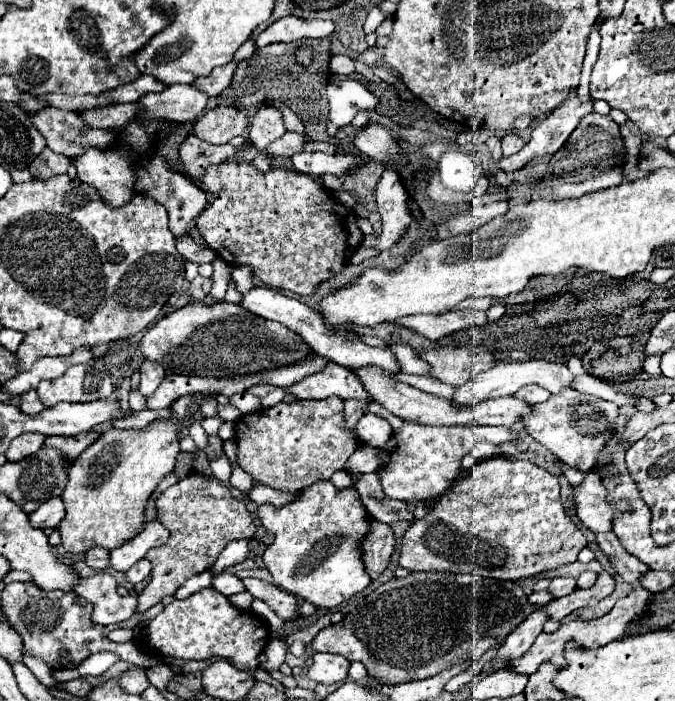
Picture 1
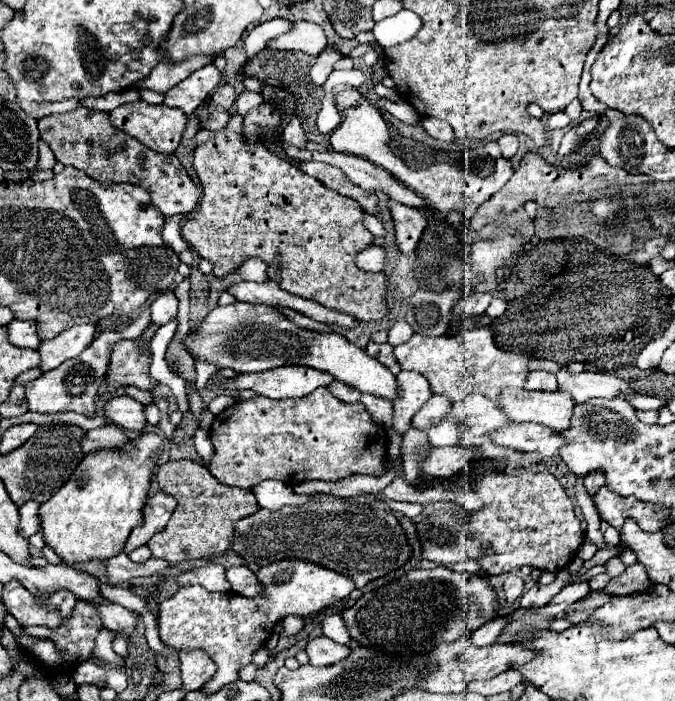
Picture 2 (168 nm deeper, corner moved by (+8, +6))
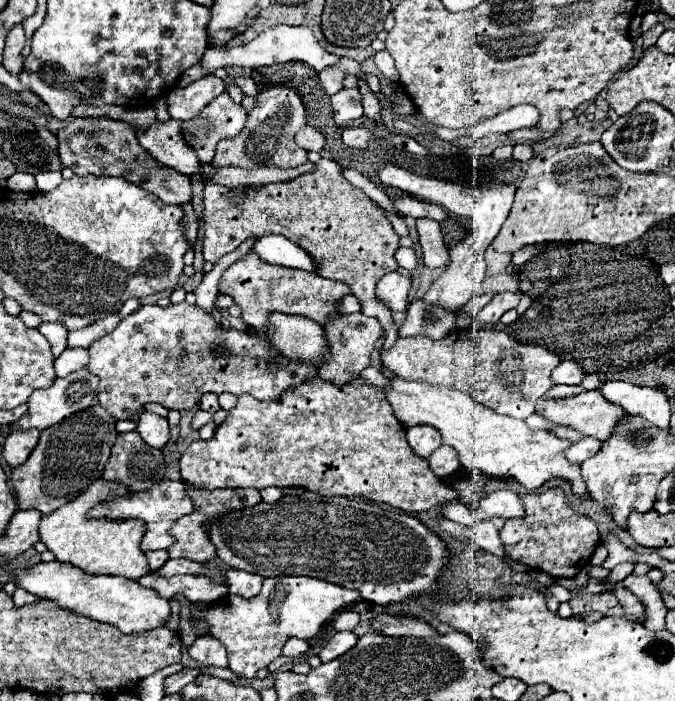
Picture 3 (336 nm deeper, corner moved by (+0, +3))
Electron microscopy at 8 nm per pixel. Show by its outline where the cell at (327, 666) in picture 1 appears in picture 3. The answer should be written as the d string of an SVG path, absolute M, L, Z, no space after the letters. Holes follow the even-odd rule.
M336 632L336 636L322 648L320 660L322 660L322 662L334 660L336 656L348 652L348 650L356 644L356 640L358 640L358 636L356 636L354 632Z

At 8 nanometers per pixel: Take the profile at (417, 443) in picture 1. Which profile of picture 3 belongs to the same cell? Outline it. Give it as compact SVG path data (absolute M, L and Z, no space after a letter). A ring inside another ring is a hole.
M582 438L580 442L576 442L566 454L570 462L584 462L588 458L592 458L594 454L598 454L602 448L602 440L596 438Z

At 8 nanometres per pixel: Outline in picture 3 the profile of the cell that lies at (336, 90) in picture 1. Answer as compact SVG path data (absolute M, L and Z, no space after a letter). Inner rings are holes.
M342 88L338 94L330 96L336 124L346 124L362 116L362 96L358 88Z

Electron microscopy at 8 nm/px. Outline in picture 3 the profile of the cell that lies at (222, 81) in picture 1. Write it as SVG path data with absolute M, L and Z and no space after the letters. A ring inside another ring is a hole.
M208 74L186 88L174 88L168 94L168 114L174 120L188 120L196 116L200 108L204 108L208 102L212 102L216 96L220 96L226 90L224 80L216 78L214 74Z

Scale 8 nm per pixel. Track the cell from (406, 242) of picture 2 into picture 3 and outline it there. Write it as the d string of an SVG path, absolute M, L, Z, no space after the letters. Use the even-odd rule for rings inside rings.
M416 220L418 234L420 234L420 246L424 252L424 264L428 268L442 268L450 262L448 246L444 244L444 236L438 222L432 220Z

